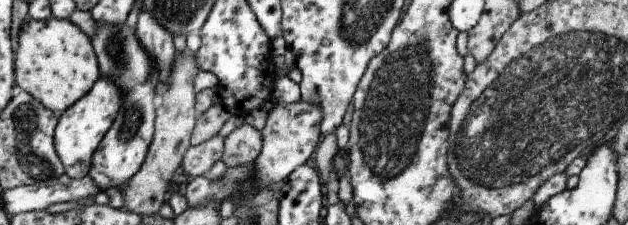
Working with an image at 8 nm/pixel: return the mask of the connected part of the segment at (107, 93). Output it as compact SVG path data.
M99 77L84 97L57 115L56 127L52 136L53 146L64 173L69 178L82 179L88 175L93 151L97 150L101 139L111 127L119 107L120 92L117 87Z

